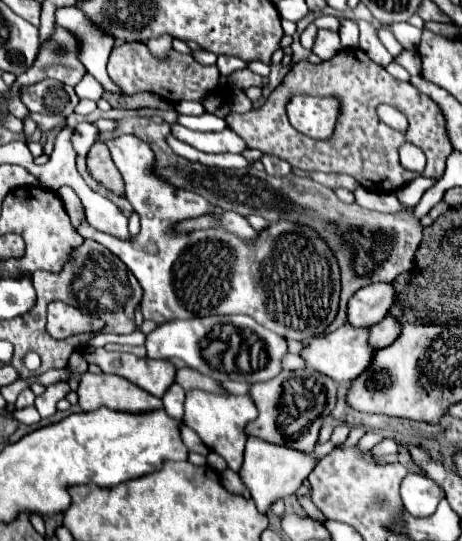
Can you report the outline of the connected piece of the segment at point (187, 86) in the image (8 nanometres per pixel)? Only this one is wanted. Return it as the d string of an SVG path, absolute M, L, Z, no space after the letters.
M121 44L115 46L109 62L107 62L107 72L113 84L121 88L123 94L137 94L137 92L153 92L163 96L165 100L177 104L183 100L197 100L203 102L209 94L221 94L227 96L227 86L219 82L221 72L219 68L213 66L201 66L193 56L189 54L179 54L171 52L167 60L155 60L149 56L149 50L145 44Z

